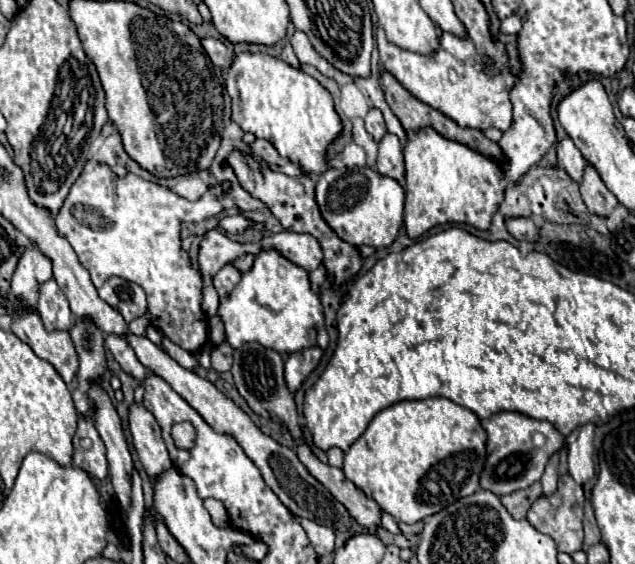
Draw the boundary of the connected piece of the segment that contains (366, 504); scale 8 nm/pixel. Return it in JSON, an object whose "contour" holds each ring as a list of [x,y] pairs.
{"contour":[[[299,446],[297,448],[297,456],[305,464],[305,468],[311,472],[311,476],[315,476],[333,494],[333,498],[339,500],[349,510],[349,514],[361,526],[371,528],[371,526],[379,524],[379,512],[381,512],[381,508],[377,506],[377,502],[373,498],[369,498],[351,480],[347,480],[345,474],[343,474],[343,470],[319,462],[311,454],[311,450],[307,446]]]}

